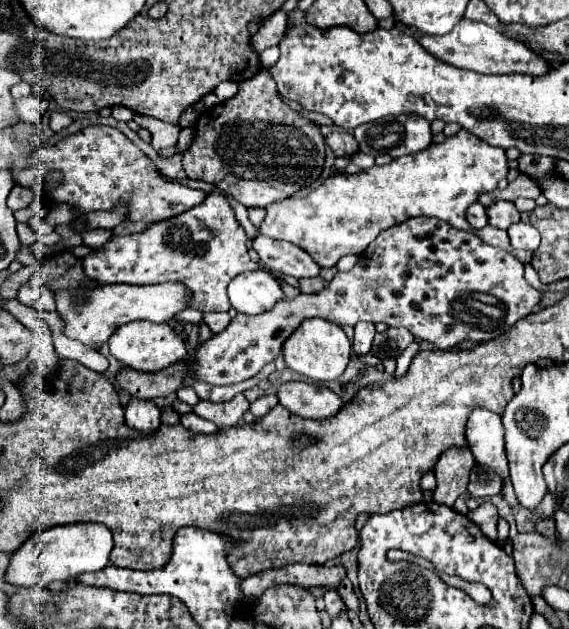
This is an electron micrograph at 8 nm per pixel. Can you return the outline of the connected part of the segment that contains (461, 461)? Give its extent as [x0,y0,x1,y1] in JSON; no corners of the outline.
[432,448,476,506]

